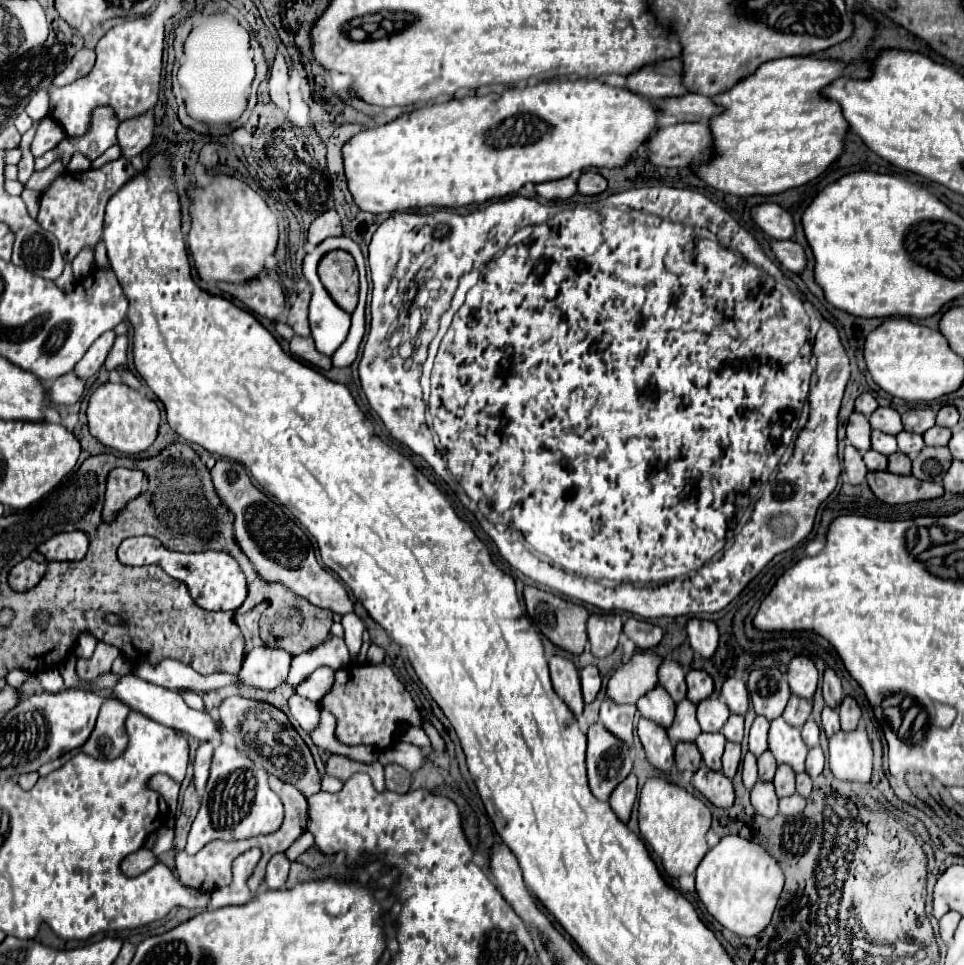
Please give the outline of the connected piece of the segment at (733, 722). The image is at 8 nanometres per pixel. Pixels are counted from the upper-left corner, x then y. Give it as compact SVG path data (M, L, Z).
M731 714L729 720L727 720L727 724L723 726L723 736L725 736L729 742L741 744L741 740L743 740L743 716Z

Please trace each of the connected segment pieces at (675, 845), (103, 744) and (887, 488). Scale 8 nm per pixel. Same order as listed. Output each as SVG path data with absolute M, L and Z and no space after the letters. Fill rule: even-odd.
M649 778L639 796L639 830L653 854L661 860L669 878L693 874L697 864L707 854L709 846L705 834L711 826L711 812L707 804L683 788L669 784L661 778Z
M107 698L101 706L95 730L79 750L95 758L117 758L127 746L125 734L127 714L129 714L127 706Z
M887 470L869 472L867 484L871 492L881 502L887 502L887 504L907 504L907 502L917 502L917 500L931 500L943 494L943 486L935 482L917 480L913 476L899 476Z

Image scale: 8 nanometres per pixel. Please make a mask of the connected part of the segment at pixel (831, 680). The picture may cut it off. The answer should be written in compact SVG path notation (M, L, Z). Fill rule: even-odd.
M825 670L825 676L823 676L823 698L825 698L825 704L829 708L839 708L839 702L835 700L833 692L841 692L841 680L835 676L833 670Z

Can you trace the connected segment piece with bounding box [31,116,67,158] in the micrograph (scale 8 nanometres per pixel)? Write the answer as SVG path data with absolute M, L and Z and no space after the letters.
M45 116L41 120L41 124L37 126L37 132L35 132L35 138L33 138L33 144L31 144L31 152L33 156L41 156L49 150L53 150L67 134L61 130L61 124L55 122L53 118Z

